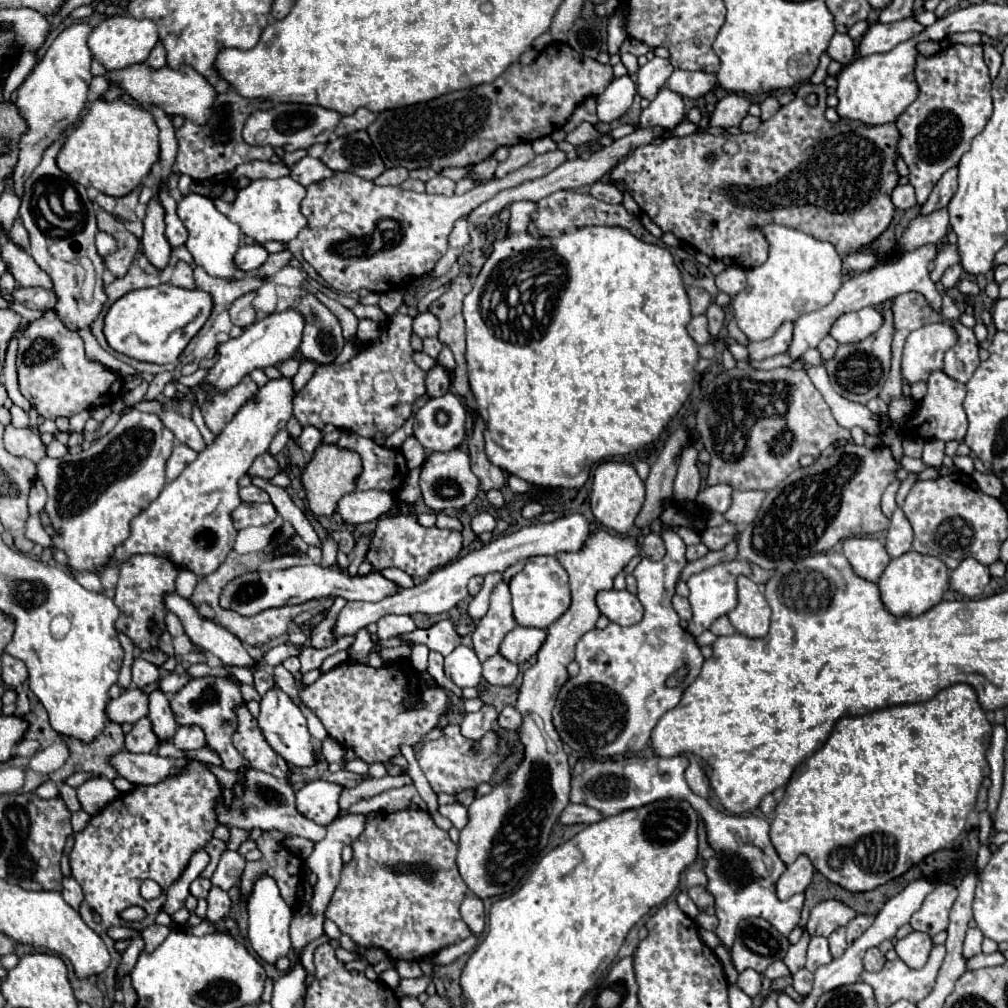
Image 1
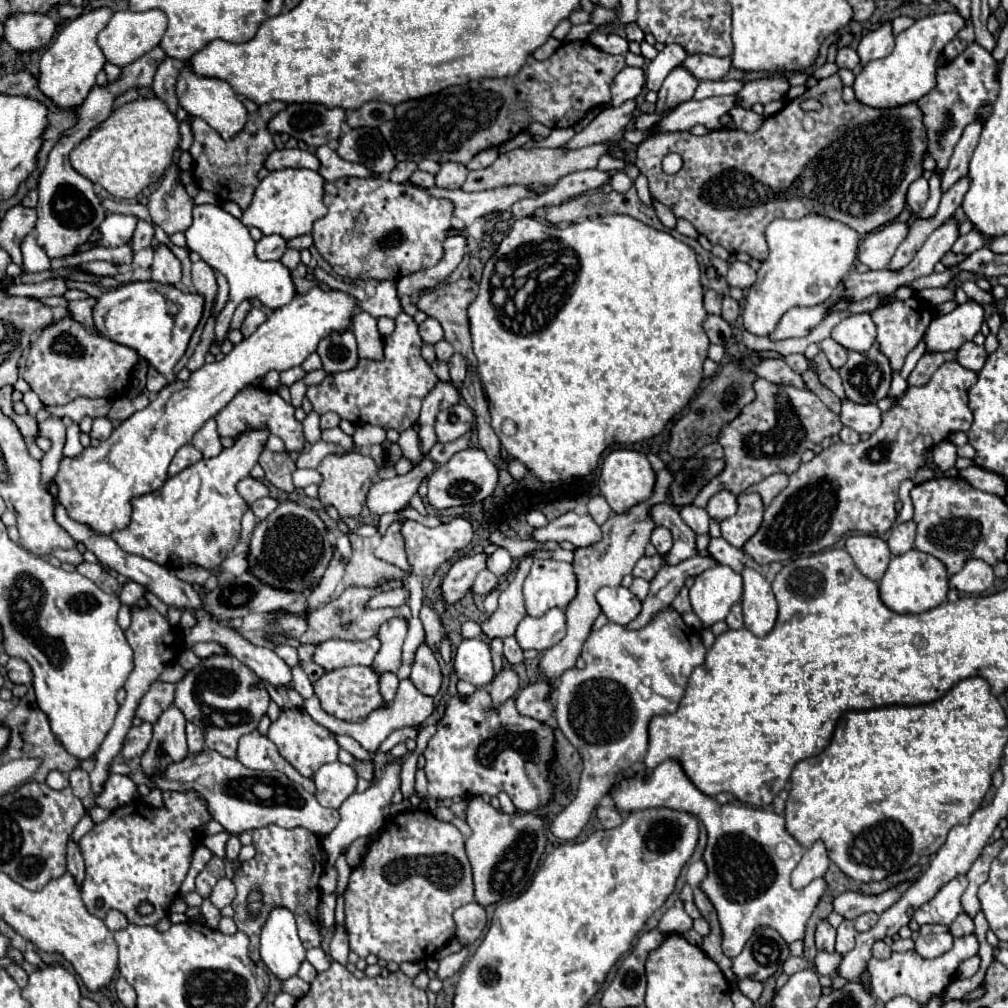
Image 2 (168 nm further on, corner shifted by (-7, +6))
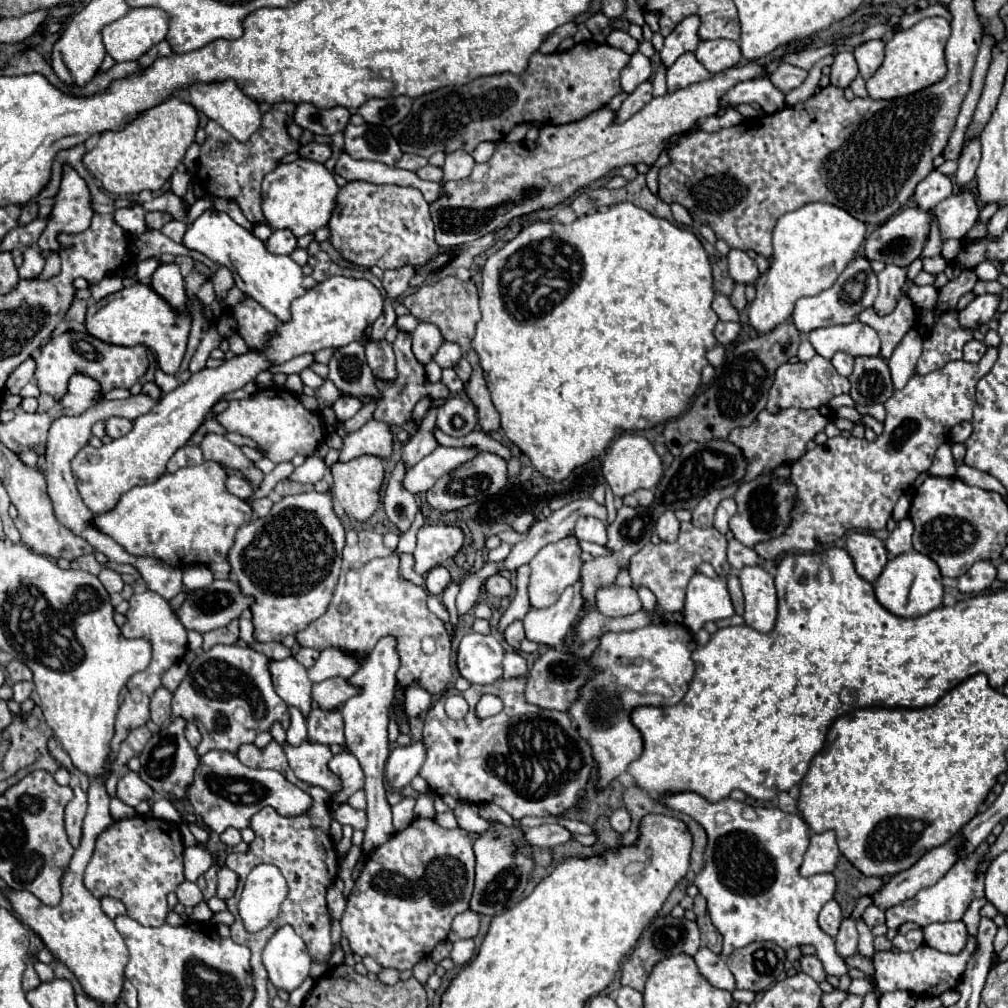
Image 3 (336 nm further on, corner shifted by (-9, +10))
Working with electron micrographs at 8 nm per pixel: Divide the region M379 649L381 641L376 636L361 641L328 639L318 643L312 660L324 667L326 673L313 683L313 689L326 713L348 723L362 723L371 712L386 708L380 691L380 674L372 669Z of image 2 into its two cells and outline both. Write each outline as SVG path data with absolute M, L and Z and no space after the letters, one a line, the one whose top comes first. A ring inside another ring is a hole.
M369 637L361 641L348 641L346 639L328 639L328 641L322 641L316 646L312 660L316 665L321 665L326 669L326 672L333 671L345 666L363 665L372 666L373 661L381 649L381 641L378 637Z
M345 666L326 672L313 683L313 689L326 713L348 723L362 723L371 712L386 708L380 691L380 674L372 666Z

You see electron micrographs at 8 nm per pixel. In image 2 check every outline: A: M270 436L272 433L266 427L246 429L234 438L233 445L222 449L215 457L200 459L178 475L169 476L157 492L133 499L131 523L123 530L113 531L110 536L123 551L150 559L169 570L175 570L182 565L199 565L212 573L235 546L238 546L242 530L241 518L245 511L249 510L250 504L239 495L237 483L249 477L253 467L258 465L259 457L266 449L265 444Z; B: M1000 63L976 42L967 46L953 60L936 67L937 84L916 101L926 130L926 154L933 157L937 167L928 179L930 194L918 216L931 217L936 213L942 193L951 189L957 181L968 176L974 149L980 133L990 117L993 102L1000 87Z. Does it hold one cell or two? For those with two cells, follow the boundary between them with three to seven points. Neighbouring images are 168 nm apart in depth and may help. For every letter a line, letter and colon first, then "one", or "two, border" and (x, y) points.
A: one
B: two, border (984, 125), (977, 121), (971, 122), (962, 131), (940, 176), (939, 187), (942, 192)

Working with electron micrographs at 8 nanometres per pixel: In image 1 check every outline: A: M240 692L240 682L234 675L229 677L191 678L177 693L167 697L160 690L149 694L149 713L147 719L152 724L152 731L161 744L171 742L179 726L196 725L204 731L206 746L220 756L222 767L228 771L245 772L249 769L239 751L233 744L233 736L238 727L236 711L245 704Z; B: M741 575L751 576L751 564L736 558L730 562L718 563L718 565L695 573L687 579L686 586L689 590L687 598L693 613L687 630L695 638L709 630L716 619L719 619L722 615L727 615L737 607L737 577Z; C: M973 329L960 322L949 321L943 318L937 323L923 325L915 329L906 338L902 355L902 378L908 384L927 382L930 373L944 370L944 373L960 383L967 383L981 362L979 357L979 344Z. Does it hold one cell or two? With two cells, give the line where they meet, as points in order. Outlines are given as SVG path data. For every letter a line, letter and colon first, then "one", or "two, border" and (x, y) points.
A: two, border (169, 697), (168, 701), (171, 712), (175, 722), (179, 725)
B: one
C: two, border (955, 322), (953, 328), (957, 332), (958, 338), (943, 355), (943, 369)

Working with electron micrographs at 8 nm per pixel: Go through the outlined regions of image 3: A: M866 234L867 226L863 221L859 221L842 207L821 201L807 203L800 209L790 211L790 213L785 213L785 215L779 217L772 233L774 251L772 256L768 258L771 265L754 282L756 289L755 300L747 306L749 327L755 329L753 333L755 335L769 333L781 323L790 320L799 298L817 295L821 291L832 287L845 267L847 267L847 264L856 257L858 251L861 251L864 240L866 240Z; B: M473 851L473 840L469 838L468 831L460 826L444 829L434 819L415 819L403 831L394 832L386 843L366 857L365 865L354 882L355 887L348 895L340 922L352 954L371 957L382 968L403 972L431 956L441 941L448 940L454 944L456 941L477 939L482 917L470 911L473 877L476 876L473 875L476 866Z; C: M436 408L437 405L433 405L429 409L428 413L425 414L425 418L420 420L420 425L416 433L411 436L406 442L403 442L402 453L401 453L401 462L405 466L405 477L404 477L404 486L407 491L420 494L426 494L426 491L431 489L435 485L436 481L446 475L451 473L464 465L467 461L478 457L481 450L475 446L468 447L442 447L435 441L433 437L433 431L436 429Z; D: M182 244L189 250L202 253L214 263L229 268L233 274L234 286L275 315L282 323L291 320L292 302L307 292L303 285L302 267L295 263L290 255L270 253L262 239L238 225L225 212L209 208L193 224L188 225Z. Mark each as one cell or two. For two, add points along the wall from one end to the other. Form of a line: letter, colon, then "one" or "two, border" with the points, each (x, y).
A: one
B: two, border (469, 910), (457, 914), (452, 919), (446, 936), (447, 939)
C: two, border (438, 444), (433, 450), (406, 470)
D: one

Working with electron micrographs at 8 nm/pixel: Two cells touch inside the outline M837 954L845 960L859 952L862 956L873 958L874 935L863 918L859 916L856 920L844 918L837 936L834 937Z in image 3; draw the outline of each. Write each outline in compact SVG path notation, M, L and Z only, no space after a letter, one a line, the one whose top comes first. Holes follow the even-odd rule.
M856 918L856 928L858 931L858 952L862 956L873 958L874 951L874 935L872 929L869 929L863 918Z
M844 918L837 936L834 937L837 954L845 960L858 953L858 931L856 928L856 920Z

